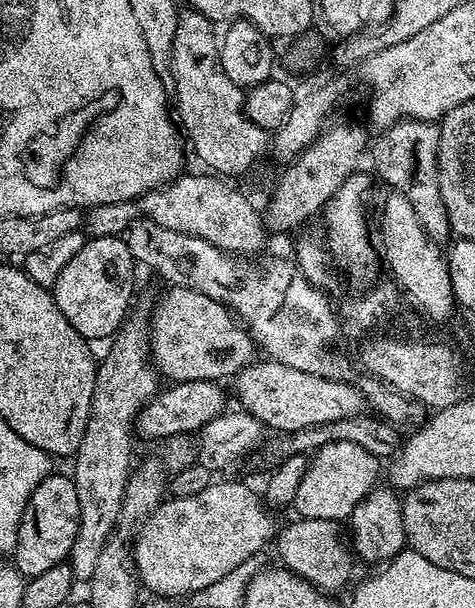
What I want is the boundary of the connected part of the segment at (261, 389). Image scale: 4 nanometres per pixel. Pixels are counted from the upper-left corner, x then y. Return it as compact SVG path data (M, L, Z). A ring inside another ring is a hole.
M254 361L233 376L234 391L242 402L241 410L254 415L263 428L275 427L278 433L291 433L306 427L356 418L363 414L364 400L353 382L325 379L312 373L273 361Z

